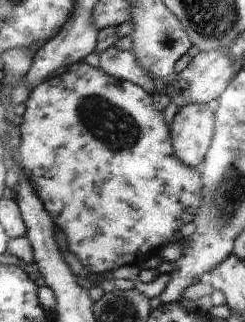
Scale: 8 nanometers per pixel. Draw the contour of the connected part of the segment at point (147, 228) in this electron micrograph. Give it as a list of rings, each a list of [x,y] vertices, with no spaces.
[[[81,61],[70,65],[61,75],[43,80],[33,87],[25,105],[20,129],[22,135],[22,157],[26,172],[29,173],[32,185],[40,200],[44,202],[55,227],[65,233],[69,251],[77,255],[79,261],[90,273],[107,273],[107,271],[115,271],[121,266],[135,263],[139,249],[147,241],[152,242],[155,237],[159,237],[159,245],[162,245],[162,247],[179,239],[177,231],[179,231],[179,227],[183,223],[181,215],[185,213],[185,209],[194,210],[195,205],[199,203],[199,183],[202,183],[202,177],[200,176],[200,171],[193,171],[192,167],[187,169],[187,165],[176,156],[174,147],[171,147],[172,137],[169,137],[169,127],[163,121],[163,112],[159,113],[153,107],[151,95],[147,95],[142,87],[130,81],[115,79],[115,77],[109,75],[100,67],[96,68]]]

